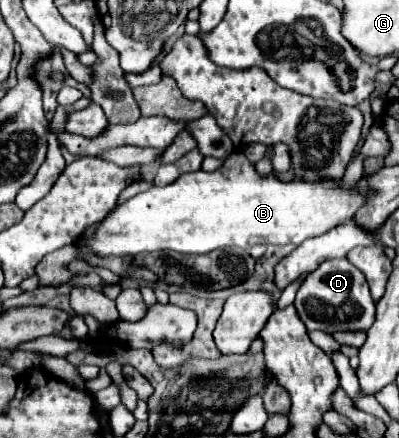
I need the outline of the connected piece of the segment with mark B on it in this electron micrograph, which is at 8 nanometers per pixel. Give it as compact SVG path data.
M233 152L225 160L225 164L215 172L187 172L181 174L175 182L167 186L151 186L147 192L137 194L135 198L127 200L125 204L111 210L111 214L101 222L99 230L93 238L79 242L79 258L83 258L85 252L97 252L97 254L115 254L115 256L137 256L141 252L153 252L153 250L173 250L183 254L207 254L217 248L251 248L255 244L293 244L299 246L307 238L319 236L345 220L353 218L357 208L361 208L367 202L367 194L363 194L355 184L343 186L337 180L319 180L319 182L307 182L307 180L279 180L277 174L259 174L255 166L247 160L243 152Z

